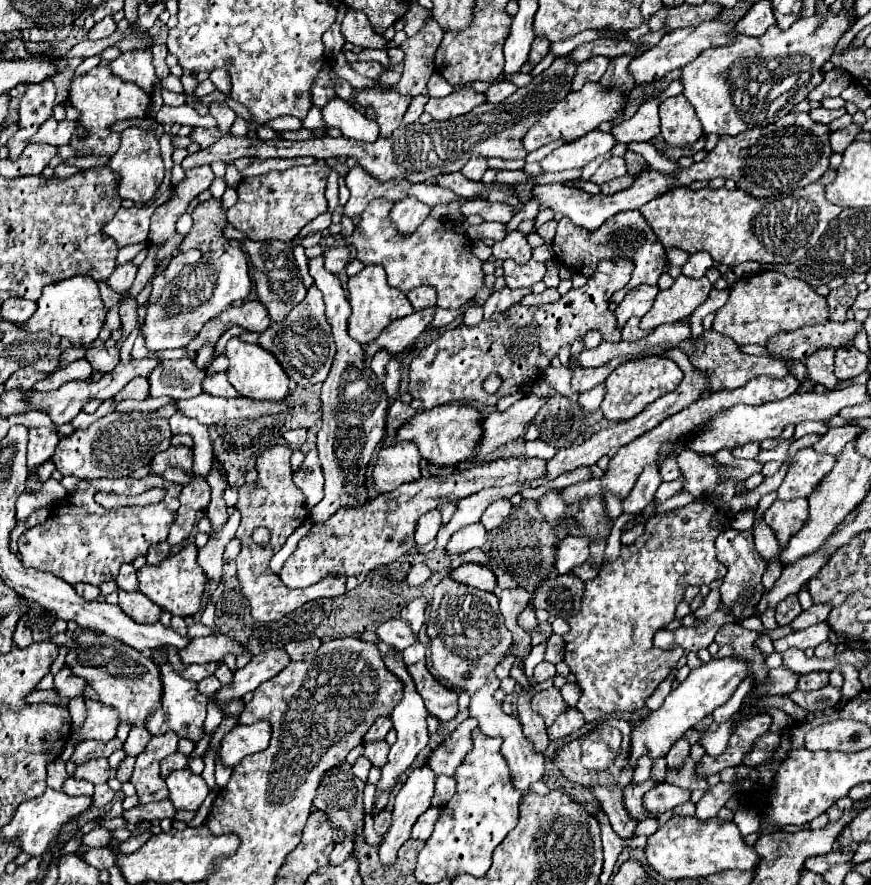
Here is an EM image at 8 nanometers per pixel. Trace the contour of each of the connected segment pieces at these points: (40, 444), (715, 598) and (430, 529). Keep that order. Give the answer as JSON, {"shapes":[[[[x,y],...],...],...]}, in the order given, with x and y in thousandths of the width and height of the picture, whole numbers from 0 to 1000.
{"shapes":[[[[34,484],[32,486],[32,506],[30,506],[30,518],[32,518],[32,529],[41,529],[51,524],[53,520],[60,518],[62,506],[67,502],[67,490],[57,484]]],[[[819,666],[811,675],[807,682],[797,690],[797,694],[803,701],[812,698],[815,694],[817,694],[817,692],[822,689],[825,681],[827,681],[827,670],[824,669],[824,666],[822,667]]],[[[494,576],[491,581],[482,583],[482,588],[478,590],[478,599],[475,599],[478,615],[489,615],[496,608],[501,608],[505,592],[507,592],[507,588],[505,588],[505,579],[503,576]]]]}

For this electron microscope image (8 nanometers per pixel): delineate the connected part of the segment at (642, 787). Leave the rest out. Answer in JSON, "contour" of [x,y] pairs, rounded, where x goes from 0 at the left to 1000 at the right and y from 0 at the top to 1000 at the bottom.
{"contour":[[[742,881],[742,884],[737,884],[737,886],[721,886],[721,888],[714,893],[714,897],[716,897],[716,913],[719,913],[719,918],[721,918],[721,922],[723,922],[726,927],[737,929],[737,927],[746,924],[746,918],[739,913],[737,902],[739,902],[739,897],[742,897],[744,893],[749,893],[753,886],[755,886],[755,884],[751,884],[751,881]]]}

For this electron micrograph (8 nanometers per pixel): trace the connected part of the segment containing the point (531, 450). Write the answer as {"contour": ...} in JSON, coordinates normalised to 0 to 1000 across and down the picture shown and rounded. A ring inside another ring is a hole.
{"contour":[[[621,497],[604,498],[603,513],[608,516],[622,518],[627,521],[634,519],[639,508]]]}

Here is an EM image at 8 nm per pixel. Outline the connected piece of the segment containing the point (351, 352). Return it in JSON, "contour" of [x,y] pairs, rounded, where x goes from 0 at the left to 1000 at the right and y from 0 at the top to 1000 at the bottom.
{"contour":[[[372,292],[354,294],[356,312],[361,314],[363,325],[372,334],[374,359],[381,368],[381,380],[386,386],[386,402],[379,416],[377,427],[370,434],[370,484],[365,488],[365,511],[372,531],[372,563],[358,574],[358,590],[374,590],[388,574],[395,572],[413,572],[418,567],[420,554],[420,531],[427,518],[432,502],[441,495],[443,484],[443,466],[445,466],[445,447],[436,436],[432,423],[423,416],[423,411],[413,409],[418,402],[416,391],[402,382],[400,377],[400,355],[402,346],[397,332],[390,323],[390,316],[372,305]]]}

